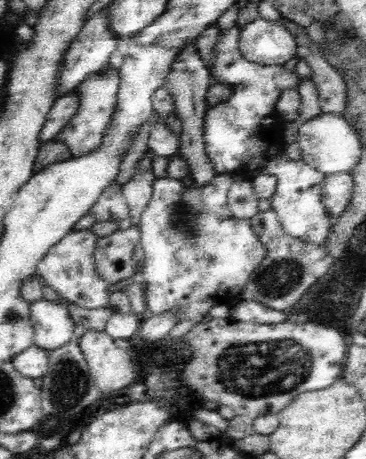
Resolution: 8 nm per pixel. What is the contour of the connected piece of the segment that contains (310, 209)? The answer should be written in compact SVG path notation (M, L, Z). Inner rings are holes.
M236 24L225 32L220 32L217 43L212 49L213 57L210 63L211 80L213 84L225 84L234 88L233 94L222 103L214 107L208 107L204 120L204 141L206 157L210 163L210 169L217 174L232 174L248 178L255 175L272 175L276 183L274 194L270 197L274 214L287 234L300 239L307 244L324 245L328 239L332 225L332 213L325 208L324 199L321 195L326 175L311 167L305 160L300 158L293 161L285 153L285 127L279 116L283 116L283 108L277 103L288 91L299 91L301 78L295 73L294 61L287 63L265 66L263 63L253 64L241 55L238 39L241 27Z

